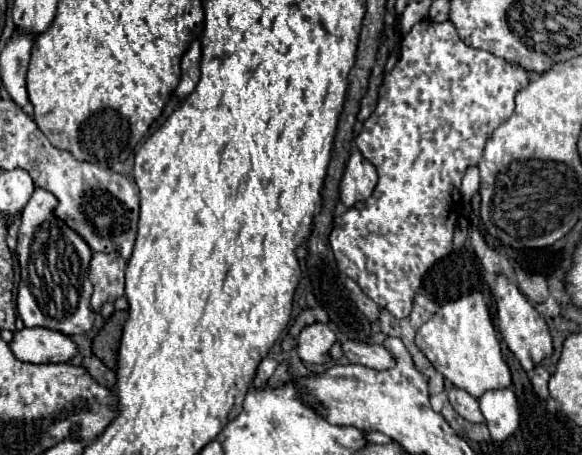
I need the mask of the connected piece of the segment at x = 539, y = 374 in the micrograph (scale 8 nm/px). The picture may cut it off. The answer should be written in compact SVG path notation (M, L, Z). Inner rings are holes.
M544 365L534 367L534 371L530 371L528 375L530 375L530 381L532 381L534 391L536 391L542 399L548 399L548 379L550 379L550 373L544 369Z

